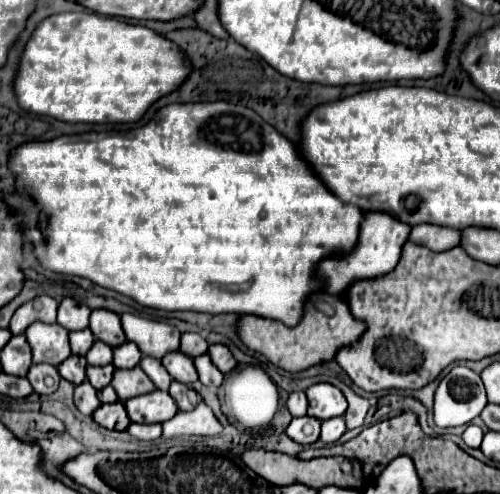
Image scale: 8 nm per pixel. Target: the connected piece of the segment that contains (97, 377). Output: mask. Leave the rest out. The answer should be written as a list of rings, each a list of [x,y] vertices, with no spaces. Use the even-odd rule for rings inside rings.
[[[103,365],[103,367],[87,367],[87,381],[99,391],[103,387],[107,387],[113,379],[113,373],[115,373],[115,367],[113,365]]]

